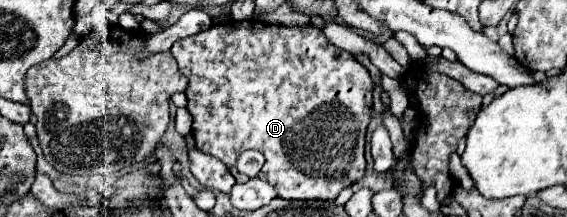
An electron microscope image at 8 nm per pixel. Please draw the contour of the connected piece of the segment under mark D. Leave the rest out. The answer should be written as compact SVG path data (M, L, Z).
M247 20L247 22L227 22L227 24L213 24L211 28L203 30L201 34L187 36L171 48L179 72L189 80L189 86L185 90L187 94L187 110L193 116L193 138L195 146L215 158L221 158L221 162L227 164L229 172L235 176L237 182L245 182L247 176L239 174L235 168L235 162L243 150L259 150L265 156L265 164L261 170L261 176L277 190L277 196L283 200L335 200L339 192L347 186L353 186L365 176L365 130L369 126L371 118L371 106L373 106L373 80L365 66L361 66L349 52L333 46L327 42L325 34L315 26L281 26L281 24L265 24L259 20Z

